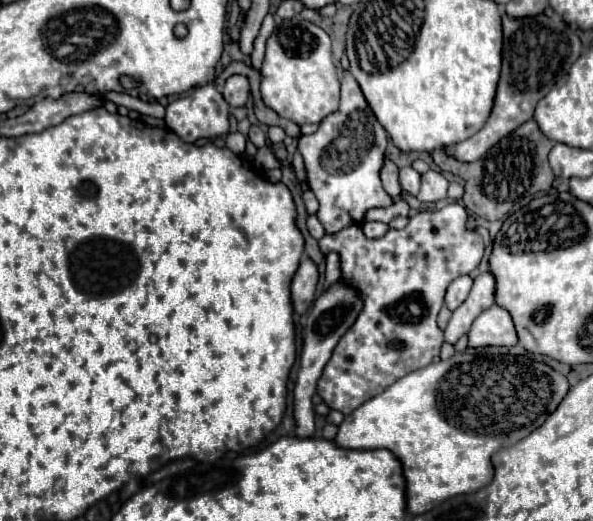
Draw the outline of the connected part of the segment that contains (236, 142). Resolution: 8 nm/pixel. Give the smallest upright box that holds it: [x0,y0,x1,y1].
[226,132,246,154]

